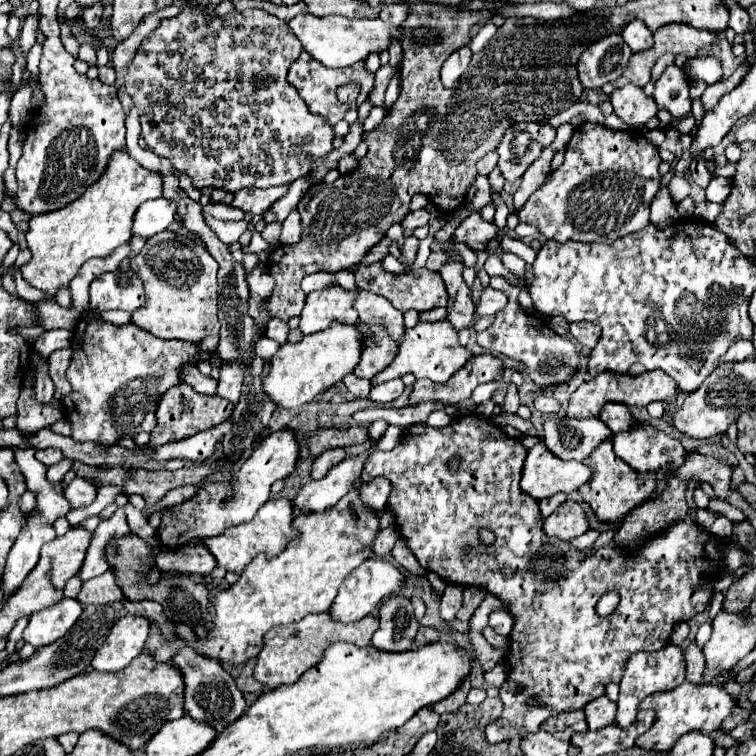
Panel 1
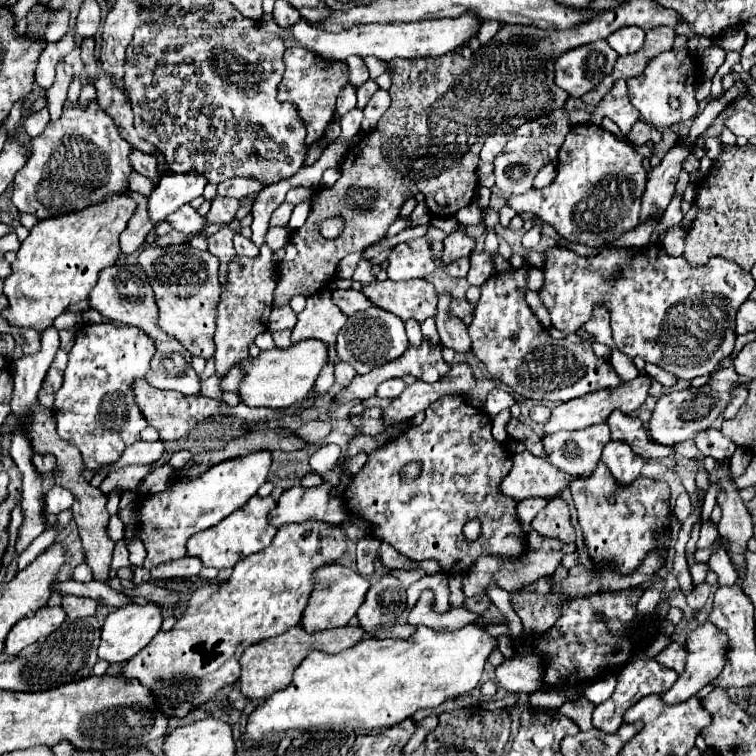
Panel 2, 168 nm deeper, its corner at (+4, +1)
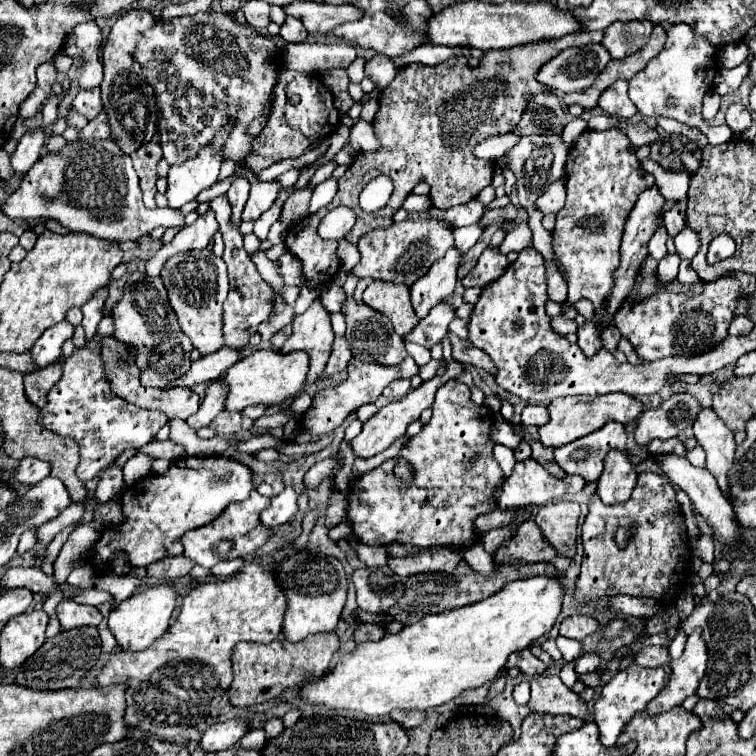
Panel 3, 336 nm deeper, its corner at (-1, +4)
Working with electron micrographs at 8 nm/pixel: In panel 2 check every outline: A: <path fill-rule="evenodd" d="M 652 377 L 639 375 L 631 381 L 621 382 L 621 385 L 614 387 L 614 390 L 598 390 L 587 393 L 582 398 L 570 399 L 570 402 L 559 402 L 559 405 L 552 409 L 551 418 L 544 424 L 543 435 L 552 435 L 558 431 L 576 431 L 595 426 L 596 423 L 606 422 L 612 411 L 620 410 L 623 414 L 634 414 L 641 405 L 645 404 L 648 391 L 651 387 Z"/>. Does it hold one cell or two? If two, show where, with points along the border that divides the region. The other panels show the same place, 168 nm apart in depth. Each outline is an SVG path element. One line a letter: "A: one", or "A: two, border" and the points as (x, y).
A: one

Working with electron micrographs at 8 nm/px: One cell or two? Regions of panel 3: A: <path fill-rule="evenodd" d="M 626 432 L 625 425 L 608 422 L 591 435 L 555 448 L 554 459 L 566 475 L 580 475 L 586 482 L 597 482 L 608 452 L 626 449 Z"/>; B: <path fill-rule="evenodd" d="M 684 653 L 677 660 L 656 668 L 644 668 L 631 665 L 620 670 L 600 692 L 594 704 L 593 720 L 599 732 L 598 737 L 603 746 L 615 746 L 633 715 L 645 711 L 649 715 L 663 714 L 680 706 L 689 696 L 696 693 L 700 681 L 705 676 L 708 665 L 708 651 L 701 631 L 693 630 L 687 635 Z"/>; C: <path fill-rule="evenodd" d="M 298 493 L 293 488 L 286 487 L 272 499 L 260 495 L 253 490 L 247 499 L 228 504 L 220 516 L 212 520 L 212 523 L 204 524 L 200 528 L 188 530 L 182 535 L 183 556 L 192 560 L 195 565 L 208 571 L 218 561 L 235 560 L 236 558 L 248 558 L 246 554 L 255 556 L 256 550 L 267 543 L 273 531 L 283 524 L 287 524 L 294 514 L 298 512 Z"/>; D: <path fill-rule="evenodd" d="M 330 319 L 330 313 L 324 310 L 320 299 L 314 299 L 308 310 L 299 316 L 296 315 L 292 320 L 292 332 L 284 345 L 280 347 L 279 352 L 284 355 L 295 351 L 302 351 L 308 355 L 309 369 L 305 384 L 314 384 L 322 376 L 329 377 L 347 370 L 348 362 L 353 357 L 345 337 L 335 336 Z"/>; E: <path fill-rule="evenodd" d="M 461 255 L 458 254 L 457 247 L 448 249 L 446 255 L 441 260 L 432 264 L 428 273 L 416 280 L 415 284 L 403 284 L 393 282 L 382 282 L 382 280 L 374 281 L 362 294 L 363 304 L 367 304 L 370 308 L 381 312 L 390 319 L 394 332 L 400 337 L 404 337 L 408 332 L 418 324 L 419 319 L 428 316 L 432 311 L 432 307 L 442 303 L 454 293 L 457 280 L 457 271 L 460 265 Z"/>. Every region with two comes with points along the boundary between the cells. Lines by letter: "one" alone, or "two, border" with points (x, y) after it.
A: one
B: two, border (668, 664), (670, 672), (666, 683), (646, 705), (645, 710)
C: two, border (271, 499), (269, 506), (259, 514), (259, 521), (272, 531)
D: two, border (335, 336), (331, 341), (330, 352), (322, 375)
E: two, border (409, 285), (411, 307), (418, 319)

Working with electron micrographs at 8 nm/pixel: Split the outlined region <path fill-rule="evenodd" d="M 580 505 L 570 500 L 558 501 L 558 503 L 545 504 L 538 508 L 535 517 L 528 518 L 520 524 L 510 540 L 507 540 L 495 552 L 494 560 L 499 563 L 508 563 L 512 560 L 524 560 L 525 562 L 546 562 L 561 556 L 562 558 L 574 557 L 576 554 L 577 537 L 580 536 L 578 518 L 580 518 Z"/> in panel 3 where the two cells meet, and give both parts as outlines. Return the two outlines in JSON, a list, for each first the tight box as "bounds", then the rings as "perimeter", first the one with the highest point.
[{"bounds":[534,500,580,557],"perimeter":[[[570,500],[545,504],[538,508],[534,520],[541,530],[541,536],[551,548],[556,549],[557,557],[574,557],[577,537],[580,536],[578,518],[580,505]]]},{"bounds":[494,517,557,563],"perimeter":[[[531,517],[520,524],[512,538],[497,549],[494,560],[499,563],[508,563],[512,560],[550,563],[555,558],[557,558],[556,549],[551,548],[544,540],[534,517]]]}]

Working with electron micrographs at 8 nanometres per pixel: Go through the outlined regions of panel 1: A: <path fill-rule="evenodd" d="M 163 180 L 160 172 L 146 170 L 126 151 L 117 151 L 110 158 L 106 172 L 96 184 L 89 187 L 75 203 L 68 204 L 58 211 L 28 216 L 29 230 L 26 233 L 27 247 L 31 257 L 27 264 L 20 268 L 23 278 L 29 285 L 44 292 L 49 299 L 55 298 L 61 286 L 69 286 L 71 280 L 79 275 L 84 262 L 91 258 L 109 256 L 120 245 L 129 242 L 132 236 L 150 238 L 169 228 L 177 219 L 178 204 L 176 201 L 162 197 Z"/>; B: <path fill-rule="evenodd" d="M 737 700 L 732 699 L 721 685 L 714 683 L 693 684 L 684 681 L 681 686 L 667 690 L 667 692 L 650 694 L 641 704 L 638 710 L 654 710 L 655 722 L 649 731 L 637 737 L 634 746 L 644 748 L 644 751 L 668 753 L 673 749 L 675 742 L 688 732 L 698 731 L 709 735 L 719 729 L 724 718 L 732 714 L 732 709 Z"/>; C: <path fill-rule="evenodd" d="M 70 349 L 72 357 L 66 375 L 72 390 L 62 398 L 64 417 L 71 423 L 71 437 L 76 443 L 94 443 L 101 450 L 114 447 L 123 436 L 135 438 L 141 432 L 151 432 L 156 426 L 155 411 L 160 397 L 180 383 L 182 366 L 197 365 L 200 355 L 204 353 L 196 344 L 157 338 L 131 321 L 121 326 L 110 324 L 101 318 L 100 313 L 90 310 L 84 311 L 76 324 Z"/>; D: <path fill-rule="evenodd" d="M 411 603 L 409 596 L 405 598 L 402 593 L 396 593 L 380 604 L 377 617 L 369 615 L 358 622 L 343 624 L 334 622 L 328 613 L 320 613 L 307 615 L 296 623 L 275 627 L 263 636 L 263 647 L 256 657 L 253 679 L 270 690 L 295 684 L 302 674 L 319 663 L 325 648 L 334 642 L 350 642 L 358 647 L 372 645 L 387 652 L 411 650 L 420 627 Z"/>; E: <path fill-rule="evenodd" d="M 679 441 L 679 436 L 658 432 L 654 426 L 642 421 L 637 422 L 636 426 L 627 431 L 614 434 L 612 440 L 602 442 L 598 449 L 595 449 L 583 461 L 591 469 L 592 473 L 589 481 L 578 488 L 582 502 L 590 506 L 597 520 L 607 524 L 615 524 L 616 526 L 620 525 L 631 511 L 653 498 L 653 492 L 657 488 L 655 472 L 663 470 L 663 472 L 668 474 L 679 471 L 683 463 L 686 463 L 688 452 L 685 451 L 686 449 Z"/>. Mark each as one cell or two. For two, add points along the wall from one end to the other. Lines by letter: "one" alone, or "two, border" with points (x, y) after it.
A: two, border (161, 197), (147, 199), (136, 209), (131, 226), (132, 235)
B: one
C: one
D: two, border (377, 616), (377, 629), (369, 640), (370, 644)
E: two, border (612, 440), (611, 450), (633, 470), (639, 472), (652, 471), (654, 473)

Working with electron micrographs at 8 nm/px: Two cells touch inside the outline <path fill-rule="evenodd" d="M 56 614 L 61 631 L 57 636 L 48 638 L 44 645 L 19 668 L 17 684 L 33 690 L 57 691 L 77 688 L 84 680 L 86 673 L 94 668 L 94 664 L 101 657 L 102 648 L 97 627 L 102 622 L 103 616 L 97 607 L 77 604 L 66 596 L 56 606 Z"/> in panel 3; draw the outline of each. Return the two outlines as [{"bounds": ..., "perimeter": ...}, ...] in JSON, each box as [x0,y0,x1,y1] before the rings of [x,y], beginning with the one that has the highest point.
[{"bounds":[56,596,103,631],"perimeter":[[[67,596],[56,606],[56,614],[61,631],[76,627],[98,627],[103,618],[97,607],[77,604]]]},{"bounds":[16,627,102,690],"perimeter":[[[76,627],[60,631],[57,636],[48,638],[24,665],[19,668],[16,683],[33,690],[65,690],[77,688],[86,673],[94,668],[101,657],[102,648],[97,627]]]}]

